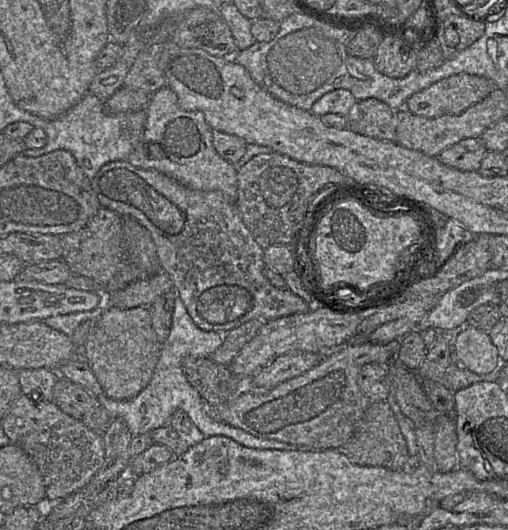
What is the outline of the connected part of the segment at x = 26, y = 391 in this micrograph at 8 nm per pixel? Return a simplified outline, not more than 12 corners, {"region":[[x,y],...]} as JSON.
{"region":[[46,368],[17,372],[22,394],[53,401],[60,375]]}

